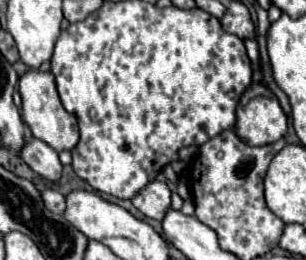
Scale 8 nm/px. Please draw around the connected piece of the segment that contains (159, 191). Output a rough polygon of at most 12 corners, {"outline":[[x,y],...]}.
{"outline":[[153,180],[133,198],[145,216],[161,220],[171,190]]}

